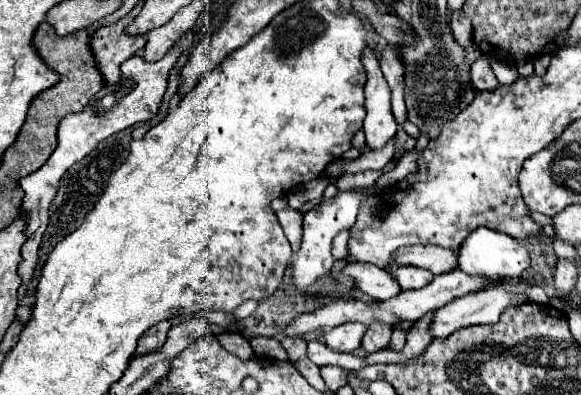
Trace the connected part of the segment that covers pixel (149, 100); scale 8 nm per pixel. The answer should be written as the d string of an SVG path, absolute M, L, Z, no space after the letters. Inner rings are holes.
M174 44L168 54L158 60L158 62L142 62L140 56L132 56L130 60L126 60L120 70L122 70L122 78L116 86L110 86L110 88L104 88L100 90L98 94L94 94L90 106L86 106L82 112L76 112L76 114L68 114L66 118L60 120L58 124L58 146L56 150L50 154L48 162L24 176L22 180L18 180L20 188L24 190L24 200L22 200L22 208L28 208L31 210L31 221L34 222L34 233L26 233L28 240L22 247L22 262L18 267L18 274L22 278L22 284L18 289L18 301L20 301L27 292L27 287L33 277L37 262L38 262L38 248L42 240L42 235L45 232L49 223L49 208L50 202L54 200L56 196L56 190L58 190L58 182L62 178L62 174L74 166L76 162L80 162L84 156L88 156L96 146L98 142L102 142L104 138L112 136L114 132L120 132L128 126L134 126L134 124L144 124L148 120L152 120L158 112L158 106L160 106L160 100L166 92L166 80L168 80L168 72L170 68L174 66L174 62L178 60L178 56L186 50L186 46L182 44Z

